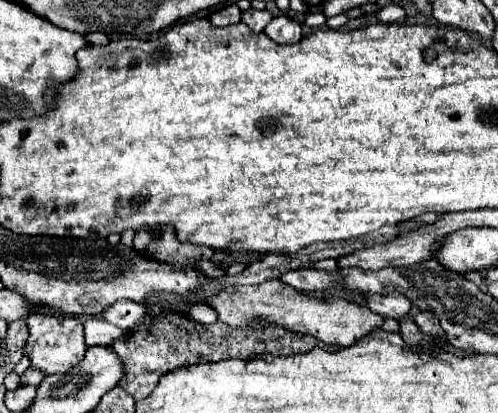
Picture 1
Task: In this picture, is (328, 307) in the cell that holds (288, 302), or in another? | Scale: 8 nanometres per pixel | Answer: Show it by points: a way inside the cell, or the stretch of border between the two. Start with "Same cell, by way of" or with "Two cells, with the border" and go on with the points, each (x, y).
Same cell, by way of (308, 308)

